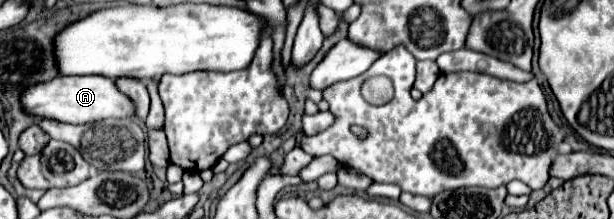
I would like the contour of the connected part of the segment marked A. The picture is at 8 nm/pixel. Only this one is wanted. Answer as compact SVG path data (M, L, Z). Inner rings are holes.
M61 76L47 84L35 84L23 94L23 108L37 116L47 116L65 124L89 124L107 118L129 118L135 116L135 102L119 92L115 82L107 76Z

